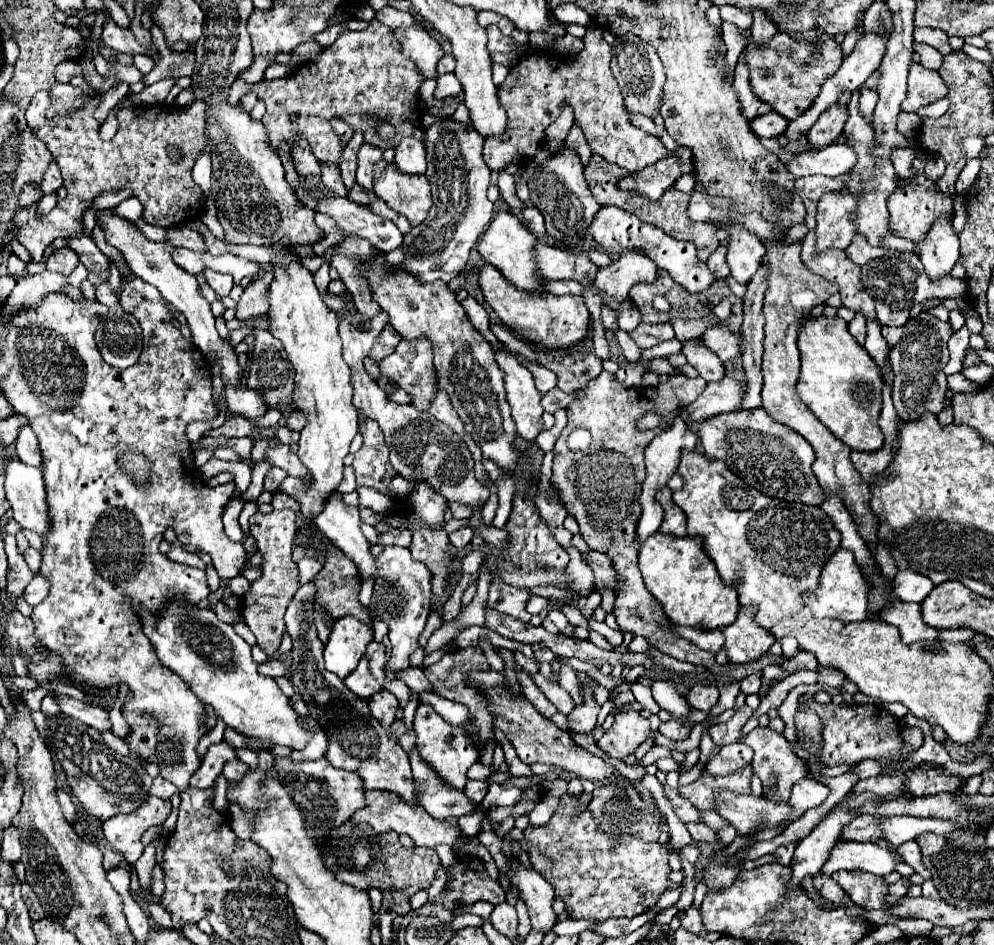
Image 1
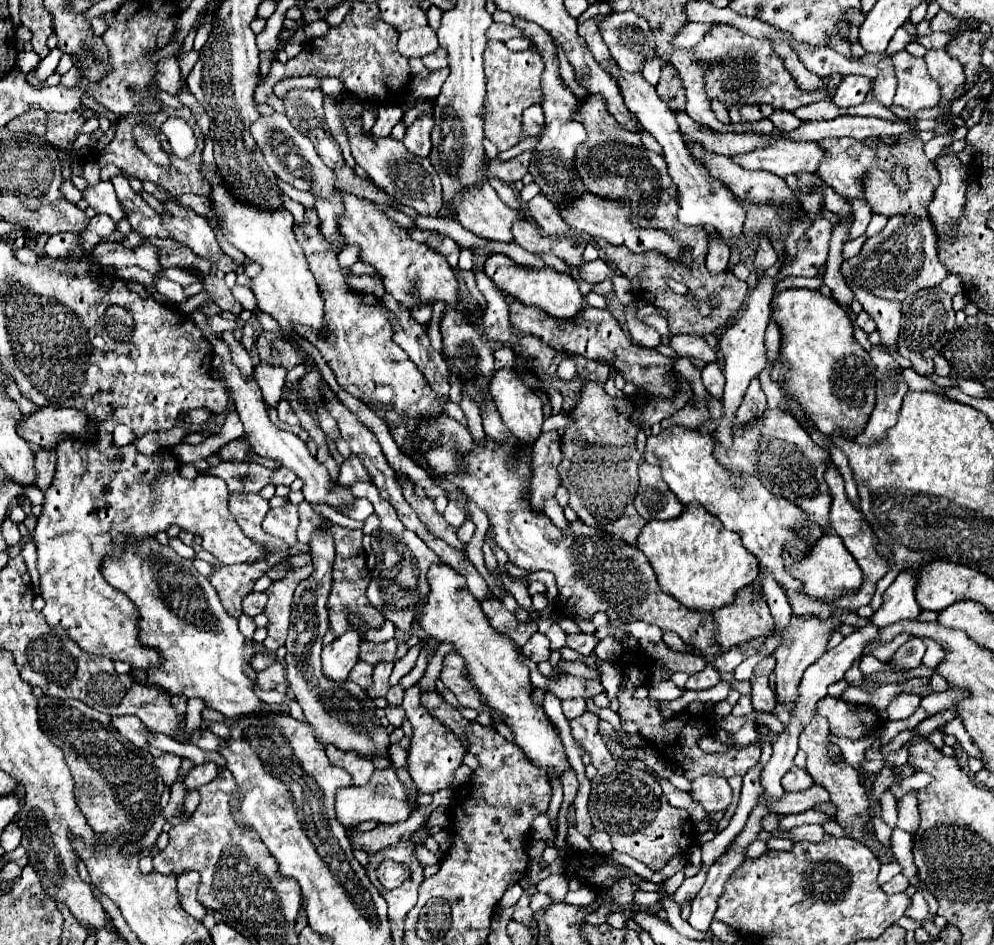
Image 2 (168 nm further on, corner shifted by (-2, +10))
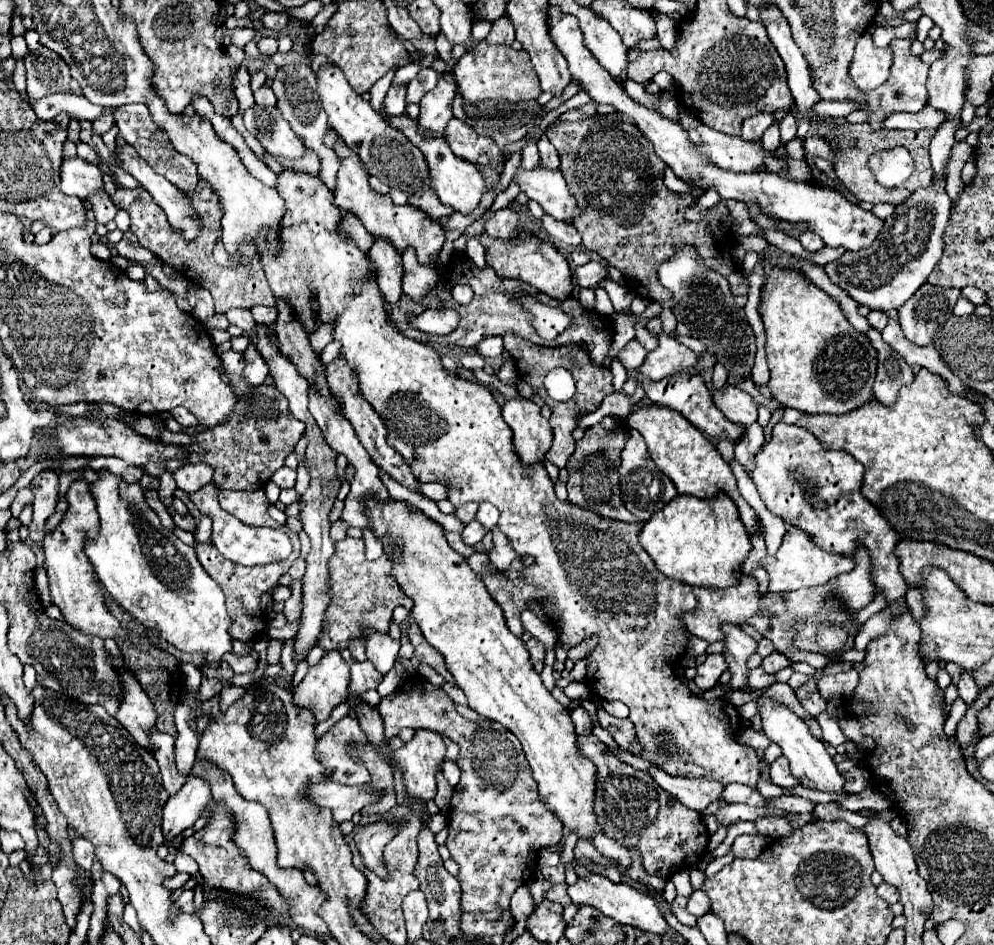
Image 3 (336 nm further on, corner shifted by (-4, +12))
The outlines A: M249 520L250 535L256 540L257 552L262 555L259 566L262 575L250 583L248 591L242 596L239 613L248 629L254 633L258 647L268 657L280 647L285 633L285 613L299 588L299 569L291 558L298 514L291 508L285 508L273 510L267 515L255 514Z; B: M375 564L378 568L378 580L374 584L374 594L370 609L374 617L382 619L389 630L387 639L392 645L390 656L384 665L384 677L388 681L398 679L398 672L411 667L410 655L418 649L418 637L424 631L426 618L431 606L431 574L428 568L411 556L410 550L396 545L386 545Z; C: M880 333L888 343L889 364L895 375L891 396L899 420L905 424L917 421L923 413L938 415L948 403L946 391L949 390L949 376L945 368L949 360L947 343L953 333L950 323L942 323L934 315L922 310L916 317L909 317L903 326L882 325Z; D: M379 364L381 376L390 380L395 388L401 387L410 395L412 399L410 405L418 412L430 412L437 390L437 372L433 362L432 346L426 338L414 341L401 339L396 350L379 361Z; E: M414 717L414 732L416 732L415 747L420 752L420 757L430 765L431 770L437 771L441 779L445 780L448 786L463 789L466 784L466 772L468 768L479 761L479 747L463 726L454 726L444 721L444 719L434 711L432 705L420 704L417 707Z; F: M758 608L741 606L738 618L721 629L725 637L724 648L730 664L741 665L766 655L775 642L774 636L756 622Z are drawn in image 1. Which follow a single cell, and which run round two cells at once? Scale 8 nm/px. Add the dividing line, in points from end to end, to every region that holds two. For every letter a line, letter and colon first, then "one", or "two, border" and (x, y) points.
A: one
B: one
C: two, border (905, 325), (904, 334), (889, 349)
D: one
E: one
F: one

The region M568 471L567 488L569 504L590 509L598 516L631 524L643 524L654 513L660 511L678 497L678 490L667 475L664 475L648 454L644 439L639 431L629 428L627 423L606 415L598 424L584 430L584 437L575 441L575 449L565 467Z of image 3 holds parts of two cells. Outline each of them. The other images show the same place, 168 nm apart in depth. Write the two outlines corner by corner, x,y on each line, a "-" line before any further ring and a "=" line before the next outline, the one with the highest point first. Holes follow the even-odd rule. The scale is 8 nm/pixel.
606,415
598,424
584,430
584,437
575,441
575,449
565,467
569,476
568,482
565,483
569,504
590,509
601,517
631,524
643,524
641,519
626,509
621,491
621,474
618,473
618,469
628,438
629,425
611,415
=
629,428
629,438
622,451
622,461
618,473
621,474
621,491
624,506
643,522
649,521
654,513
660,511
678,497
678,490
667,475
664,475
648,454
644,439
639,431

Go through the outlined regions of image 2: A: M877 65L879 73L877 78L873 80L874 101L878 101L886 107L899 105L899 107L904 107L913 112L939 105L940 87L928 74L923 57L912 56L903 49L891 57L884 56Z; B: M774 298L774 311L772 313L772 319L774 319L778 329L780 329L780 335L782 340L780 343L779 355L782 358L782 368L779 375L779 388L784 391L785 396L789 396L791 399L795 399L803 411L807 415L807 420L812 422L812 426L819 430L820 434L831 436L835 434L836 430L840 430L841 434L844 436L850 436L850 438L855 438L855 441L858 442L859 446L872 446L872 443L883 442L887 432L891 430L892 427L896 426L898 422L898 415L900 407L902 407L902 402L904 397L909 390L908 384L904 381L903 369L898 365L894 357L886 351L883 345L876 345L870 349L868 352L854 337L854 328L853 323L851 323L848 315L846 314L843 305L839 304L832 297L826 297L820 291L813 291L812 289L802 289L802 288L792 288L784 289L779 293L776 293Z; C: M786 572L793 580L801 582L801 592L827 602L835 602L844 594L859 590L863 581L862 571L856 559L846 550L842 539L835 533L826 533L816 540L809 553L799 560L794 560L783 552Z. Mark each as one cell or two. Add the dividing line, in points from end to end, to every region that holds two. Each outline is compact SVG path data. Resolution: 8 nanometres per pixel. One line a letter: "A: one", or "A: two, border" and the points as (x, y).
A: two, border (891, 57), (894, 75), (897, 79), (895, 93), (892, 97), (894, 104)
B: two, border (869, 352), (869, 357), (875, 365), (874, 392), (876, 398), (869, 418), (855, 437)
C: one

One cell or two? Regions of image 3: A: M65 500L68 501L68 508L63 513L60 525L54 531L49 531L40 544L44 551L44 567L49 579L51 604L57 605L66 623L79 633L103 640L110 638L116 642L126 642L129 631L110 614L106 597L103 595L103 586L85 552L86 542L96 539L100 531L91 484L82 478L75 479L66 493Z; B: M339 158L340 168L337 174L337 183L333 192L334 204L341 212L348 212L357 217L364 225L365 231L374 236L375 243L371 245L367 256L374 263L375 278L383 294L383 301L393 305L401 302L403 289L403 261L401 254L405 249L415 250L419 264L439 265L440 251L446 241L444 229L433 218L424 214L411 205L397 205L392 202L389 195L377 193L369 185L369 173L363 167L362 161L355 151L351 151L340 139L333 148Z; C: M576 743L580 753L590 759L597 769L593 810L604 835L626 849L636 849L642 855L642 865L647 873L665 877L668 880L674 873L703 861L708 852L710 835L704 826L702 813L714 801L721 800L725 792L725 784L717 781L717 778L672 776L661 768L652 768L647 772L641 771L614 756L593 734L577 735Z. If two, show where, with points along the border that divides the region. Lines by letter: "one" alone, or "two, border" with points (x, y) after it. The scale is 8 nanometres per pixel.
A: one
B: two, border (375, 240), (386, 240), (400, 254)
C: two, border (647, 772), (659, 786), (687, 808), (692, 808), (701, 813)

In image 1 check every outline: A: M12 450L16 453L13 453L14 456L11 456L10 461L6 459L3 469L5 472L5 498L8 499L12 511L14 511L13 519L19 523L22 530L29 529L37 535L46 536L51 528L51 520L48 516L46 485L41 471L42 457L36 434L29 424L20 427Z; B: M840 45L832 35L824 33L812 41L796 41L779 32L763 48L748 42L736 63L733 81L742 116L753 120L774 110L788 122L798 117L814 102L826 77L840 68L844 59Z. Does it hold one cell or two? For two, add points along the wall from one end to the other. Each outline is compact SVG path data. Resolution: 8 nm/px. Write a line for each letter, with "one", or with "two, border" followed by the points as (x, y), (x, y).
A: two, border (13, 456), (28, 465), (40, 468)
B: two, border (739, 59), (747, 65), (749, 84), (753, 92), (772, 109)

